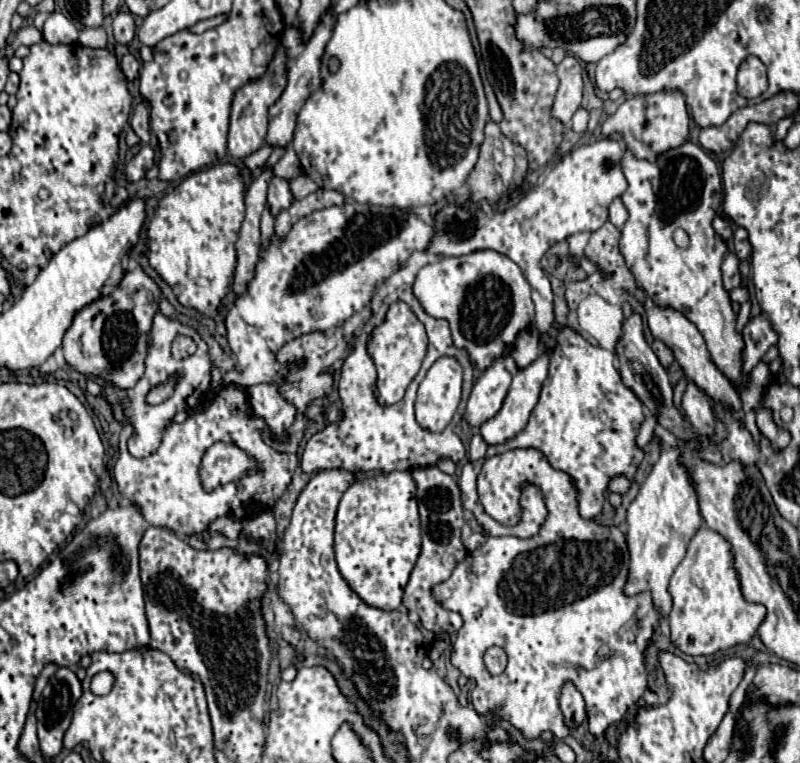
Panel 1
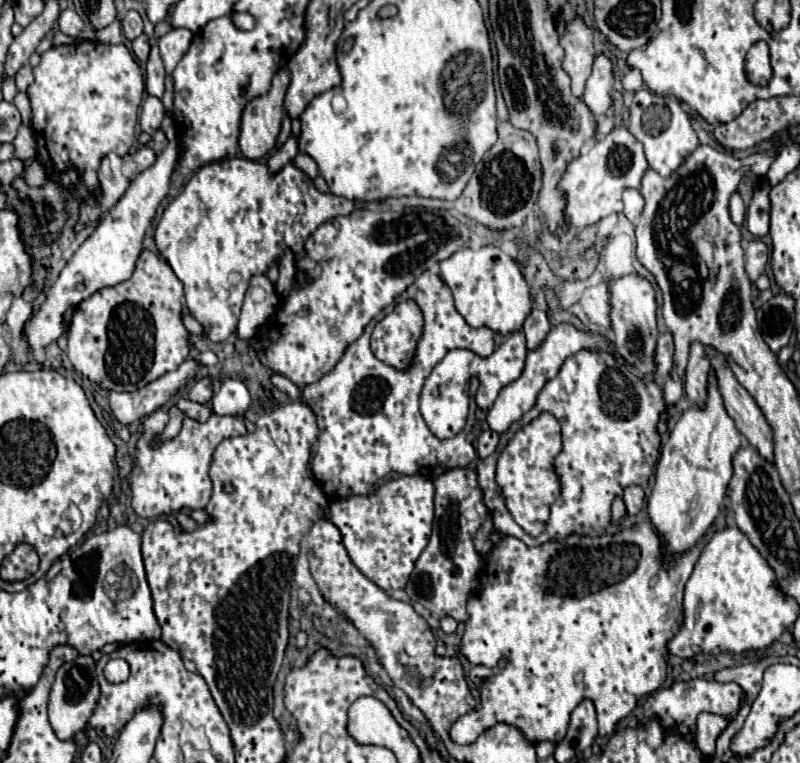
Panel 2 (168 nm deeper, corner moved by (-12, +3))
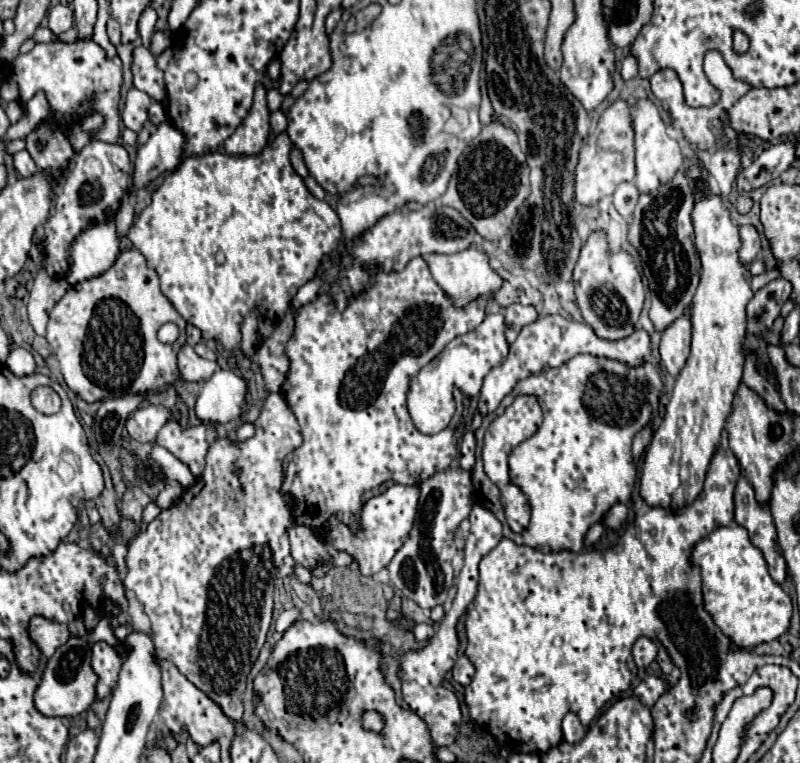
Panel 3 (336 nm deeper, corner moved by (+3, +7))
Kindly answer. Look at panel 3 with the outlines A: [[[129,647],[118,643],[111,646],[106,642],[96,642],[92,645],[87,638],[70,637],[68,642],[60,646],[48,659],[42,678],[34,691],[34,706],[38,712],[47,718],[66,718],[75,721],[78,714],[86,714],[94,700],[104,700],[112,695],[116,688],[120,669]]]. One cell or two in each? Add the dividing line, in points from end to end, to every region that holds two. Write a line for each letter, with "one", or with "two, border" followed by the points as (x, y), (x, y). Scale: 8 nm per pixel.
A: two, border (93, 645), (90, 654), (90, 667), (96, 677), (94, 687), (96, 699)

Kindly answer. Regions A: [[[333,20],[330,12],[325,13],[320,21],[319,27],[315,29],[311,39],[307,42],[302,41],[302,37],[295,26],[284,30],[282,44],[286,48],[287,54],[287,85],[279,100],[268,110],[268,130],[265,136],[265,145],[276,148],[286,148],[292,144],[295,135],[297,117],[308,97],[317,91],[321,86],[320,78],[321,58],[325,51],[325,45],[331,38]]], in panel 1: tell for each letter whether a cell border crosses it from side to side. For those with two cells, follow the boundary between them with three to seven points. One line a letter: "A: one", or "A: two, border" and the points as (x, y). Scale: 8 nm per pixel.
A: one

